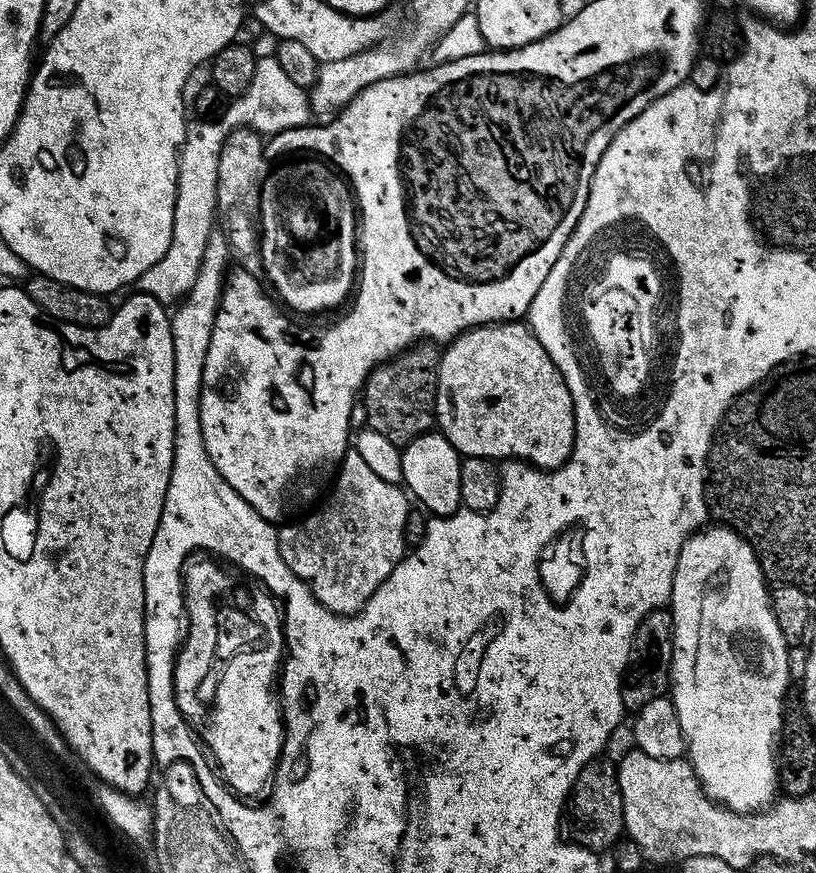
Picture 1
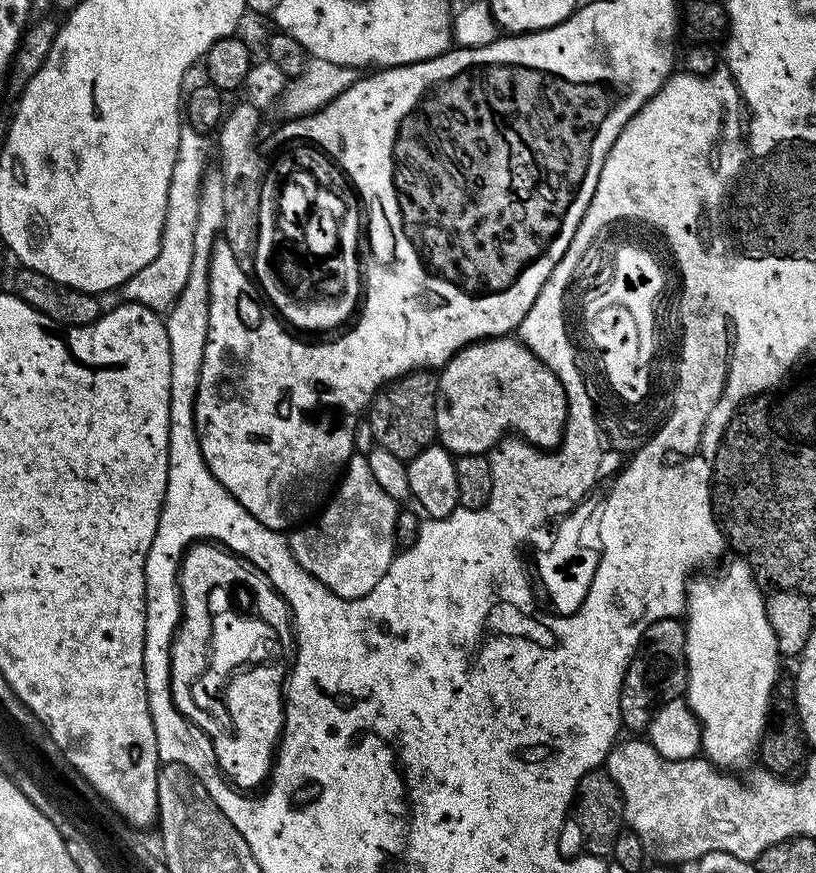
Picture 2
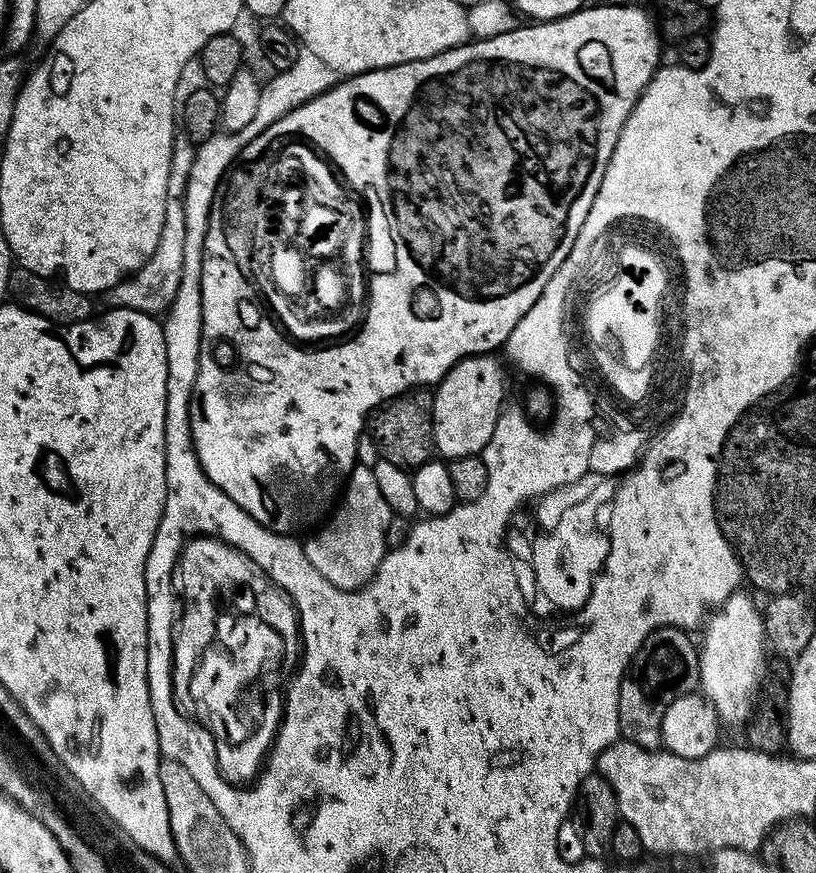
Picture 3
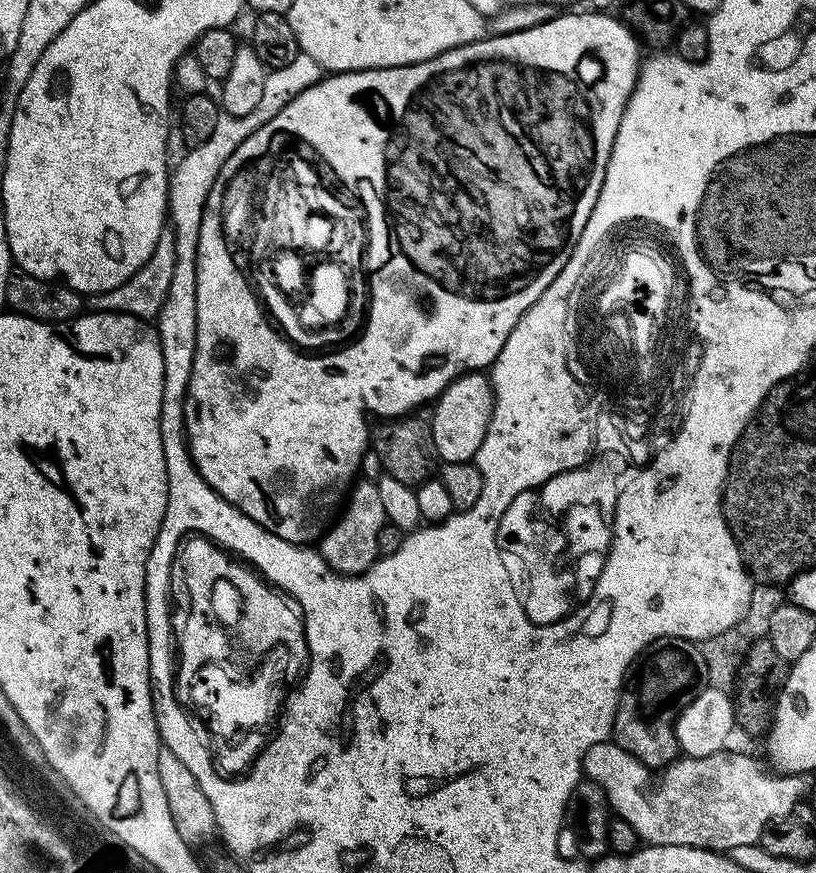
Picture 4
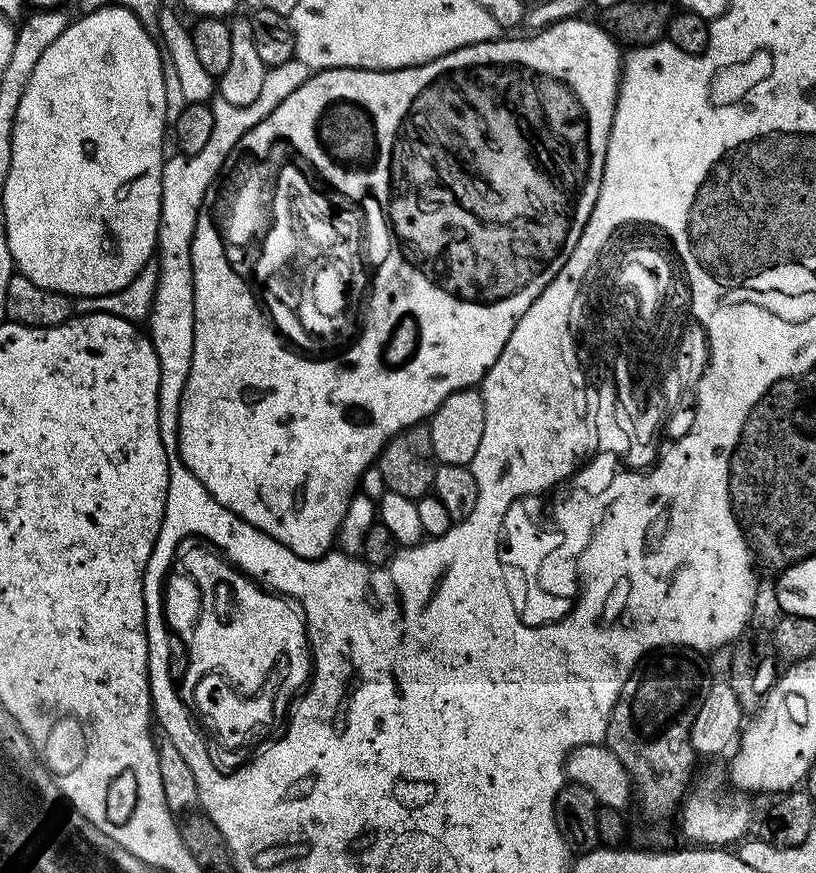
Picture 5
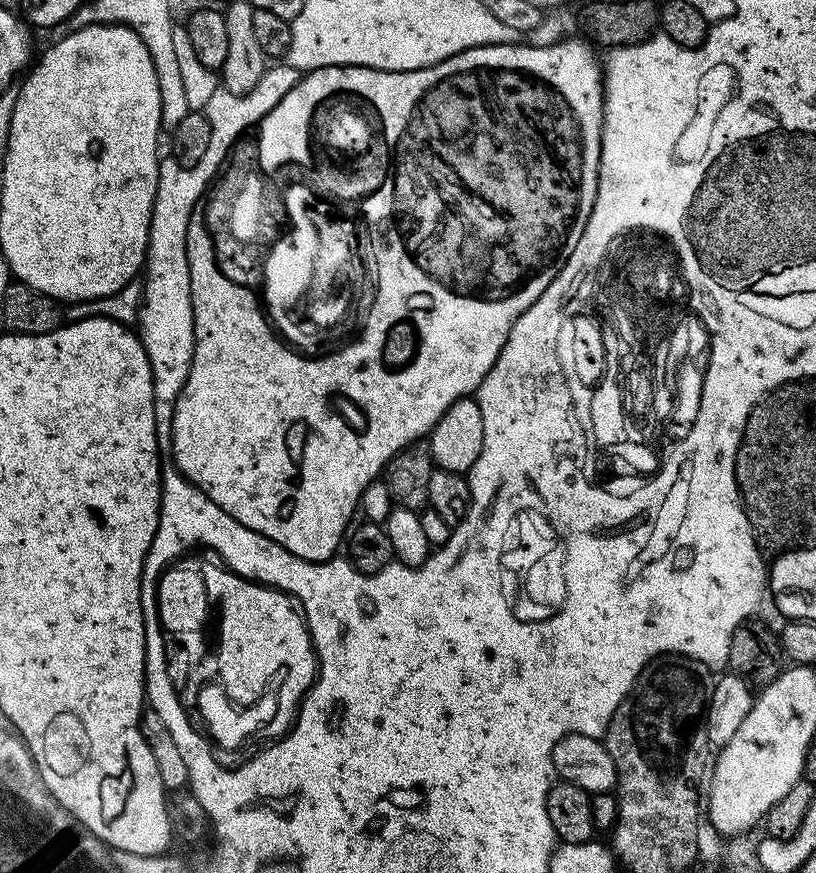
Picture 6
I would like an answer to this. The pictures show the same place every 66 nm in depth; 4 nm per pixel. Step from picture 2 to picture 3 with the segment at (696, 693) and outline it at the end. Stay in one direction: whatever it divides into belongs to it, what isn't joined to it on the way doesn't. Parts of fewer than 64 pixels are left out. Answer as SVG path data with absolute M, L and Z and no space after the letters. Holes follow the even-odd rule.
M733 592L731 598L718 610L707 617L703 625L704 641L699 641L700 686L699 691L716 711L721 725L747 725L752 714L756 691L760 688L760 679L764 676L764 618L761 609L744 593Z

